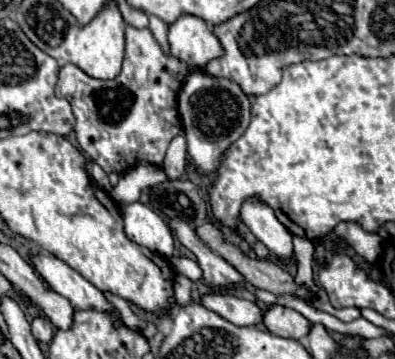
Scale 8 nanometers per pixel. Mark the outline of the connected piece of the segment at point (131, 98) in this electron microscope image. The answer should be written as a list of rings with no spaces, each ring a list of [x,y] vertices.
[[[126,27],[126,55],[122,73],[112,81],[88,77],[76,65],[62,65],[56,95],[70,101],[76,117],[76,139],[86,157],[106,173],[124,173],[140,161],[162,167],[168,141],[182,131],[178,115],[178,91],[190,69],[184,61],[162,53],[150,29]]]

